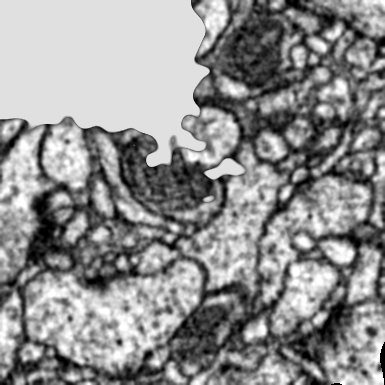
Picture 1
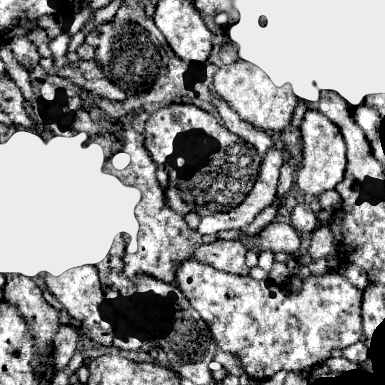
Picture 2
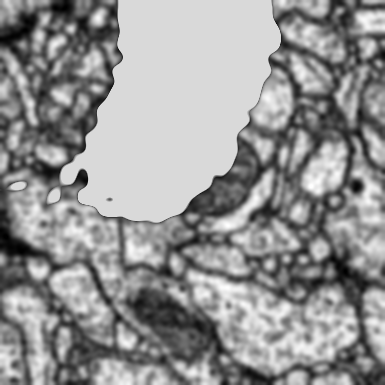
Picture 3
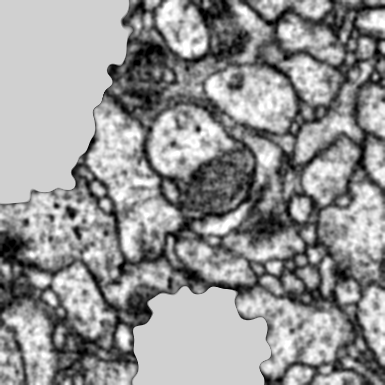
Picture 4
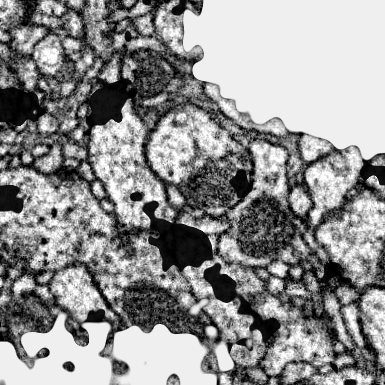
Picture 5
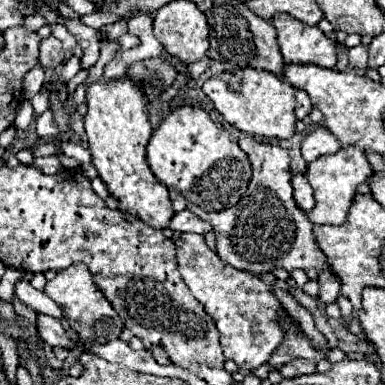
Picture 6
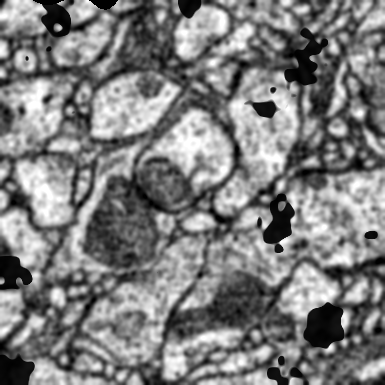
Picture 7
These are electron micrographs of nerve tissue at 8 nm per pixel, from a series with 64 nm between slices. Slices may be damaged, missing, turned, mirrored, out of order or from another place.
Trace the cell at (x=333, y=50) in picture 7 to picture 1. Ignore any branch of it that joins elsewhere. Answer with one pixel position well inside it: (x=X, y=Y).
(x=314, y=43)

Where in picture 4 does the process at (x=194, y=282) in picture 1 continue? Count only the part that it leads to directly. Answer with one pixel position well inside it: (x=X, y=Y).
(x=288, y=333)

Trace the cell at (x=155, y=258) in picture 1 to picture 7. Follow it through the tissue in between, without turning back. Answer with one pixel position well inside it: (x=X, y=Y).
(x=130, y=322)

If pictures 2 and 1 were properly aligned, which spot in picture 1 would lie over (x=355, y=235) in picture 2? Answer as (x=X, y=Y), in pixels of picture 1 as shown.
(x=29, y=235)

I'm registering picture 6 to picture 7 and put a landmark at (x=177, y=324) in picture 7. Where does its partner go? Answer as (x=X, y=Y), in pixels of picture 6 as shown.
(x=207, y=324)

